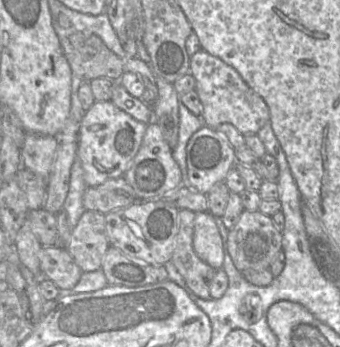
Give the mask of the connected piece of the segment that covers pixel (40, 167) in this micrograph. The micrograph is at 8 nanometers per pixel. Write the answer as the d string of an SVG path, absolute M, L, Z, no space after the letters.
M27 133L20 148L22 166L46 180L51 171L56 148L55 137Z

